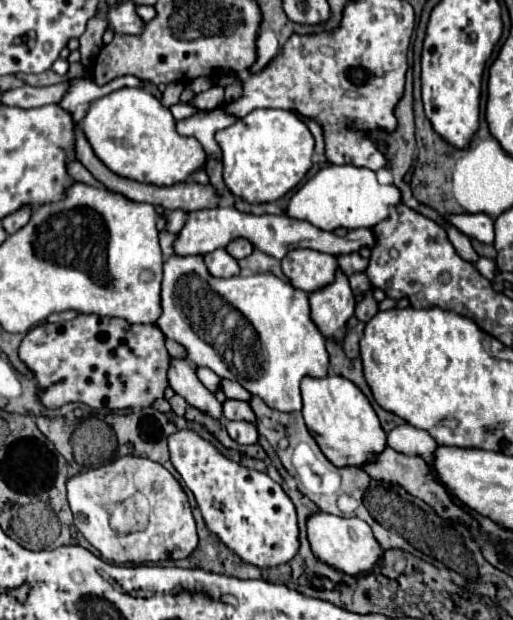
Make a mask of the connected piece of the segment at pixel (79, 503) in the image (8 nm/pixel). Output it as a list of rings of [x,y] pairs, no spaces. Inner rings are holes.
[[[122,456],[116,458],[110,464],[104,464],[100,468],[88,470],[88,472],[80,472],[72,478],[68,478],[66,482],[66,490],[68,490],[68,502],[74,514],[74,526],[78,528],[78,532],[102,554],[104,560],[108,562],[116,562],[116,564],[146,564],[146,562],[158,562],[158,560],[180,560],[190,556],[190,552],[196,548],[198,544],[198,536],[196,536],[196,522],[192,516],[192,508],[188,504],[188,496],[182,490],[180,482],[158,462],[150,460],[150,458],[140,458],[140,456]],[[134,492],[142,492],[148,500],[150,500],[150,524],[144,532],[134,532],[134,534],[118,534],[110,528],[108,522],[108,514],[106,514],[106,506],[112,502],[122,502],[126,496],[132,496]]]

